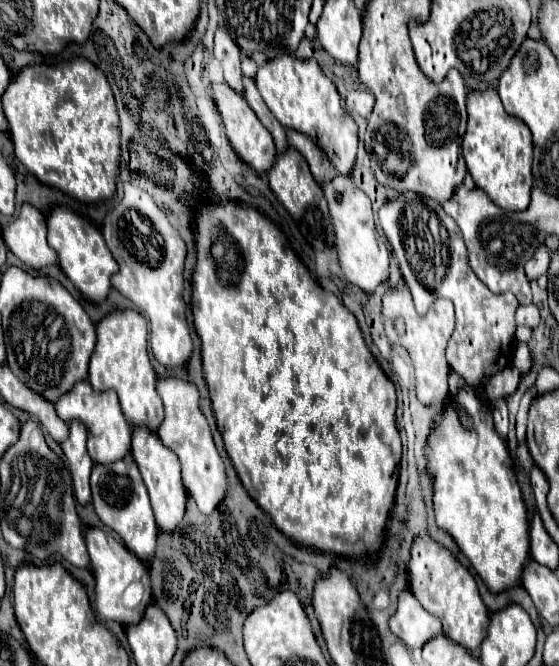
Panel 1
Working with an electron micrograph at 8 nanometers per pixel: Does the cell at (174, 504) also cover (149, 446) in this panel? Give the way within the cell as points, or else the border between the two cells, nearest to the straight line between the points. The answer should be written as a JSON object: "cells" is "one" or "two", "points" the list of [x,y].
{"cells":"one","points":[[171,499]]}

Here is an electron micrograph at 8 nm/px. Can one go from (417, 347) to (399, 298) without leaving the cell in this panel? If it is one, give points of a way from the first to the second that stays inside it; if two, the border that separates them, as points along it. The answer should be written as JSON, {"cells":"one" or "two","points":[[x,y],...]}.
{"cells":"one","points":[[410,323]]}

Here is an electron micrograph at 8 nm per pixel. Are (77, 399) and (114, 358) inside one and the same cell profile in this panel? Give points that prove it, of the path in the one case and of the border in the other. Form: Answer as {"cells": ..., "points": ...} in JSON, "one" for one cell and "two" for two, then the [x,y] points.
{"cells":"two","points":[[88,381],[90,381],[92,388],[97,393],[105,392],[111,389],[117,392],[124,418],[128,421],[128,424],[133,429]]}

